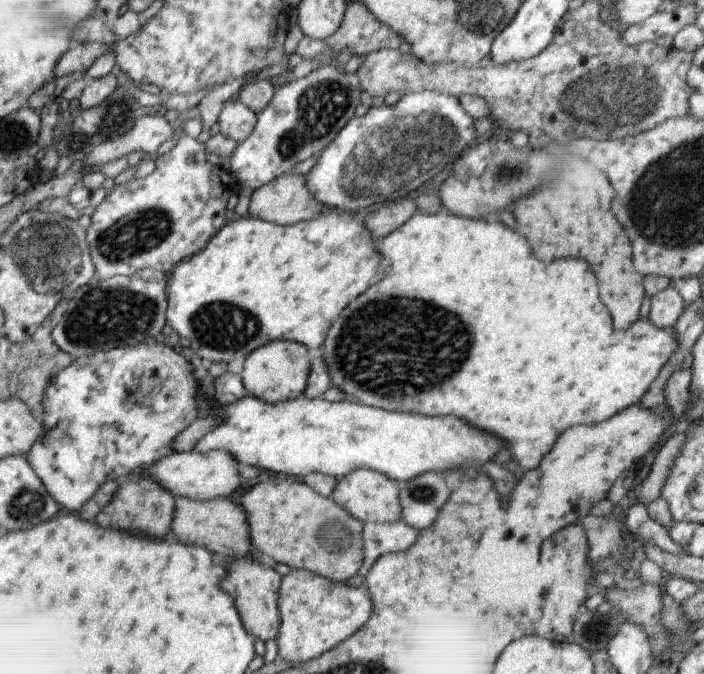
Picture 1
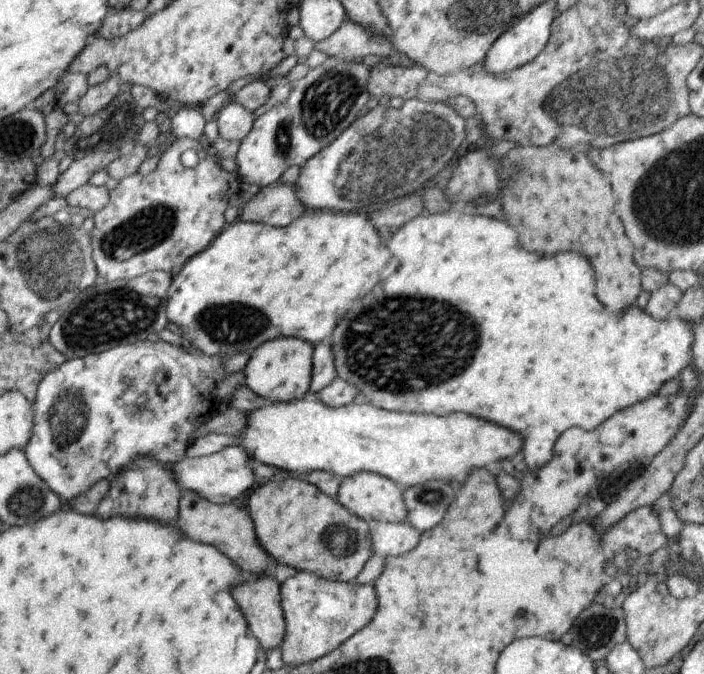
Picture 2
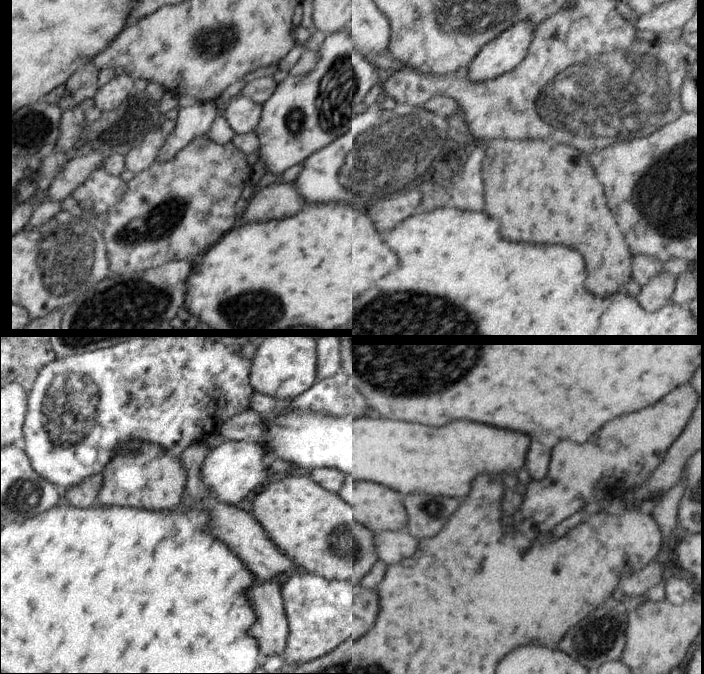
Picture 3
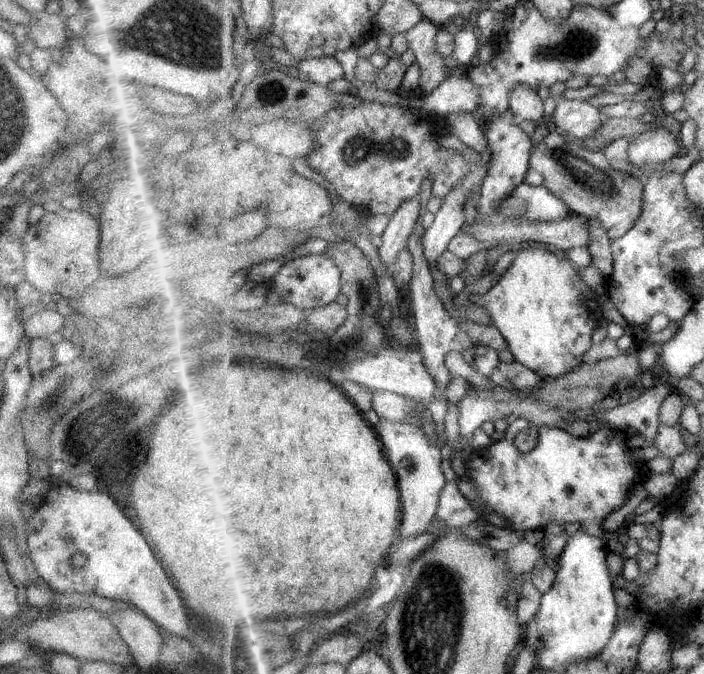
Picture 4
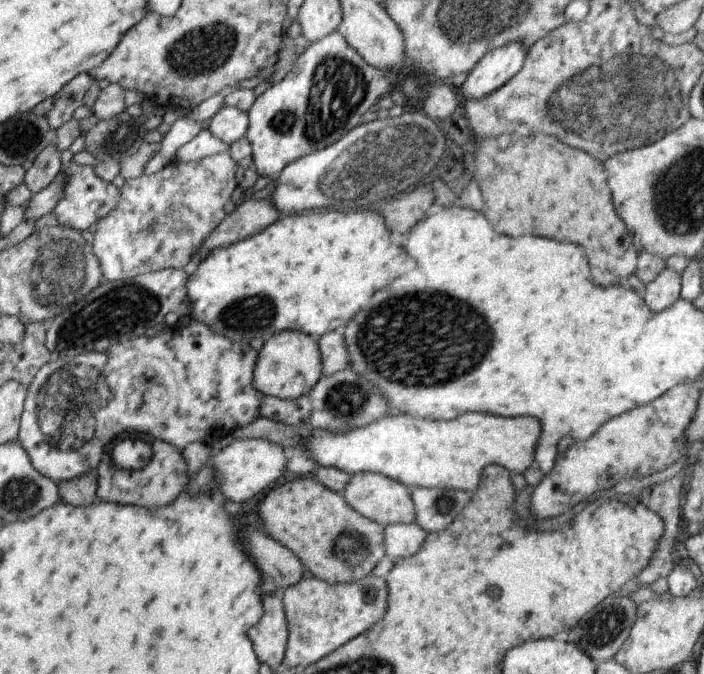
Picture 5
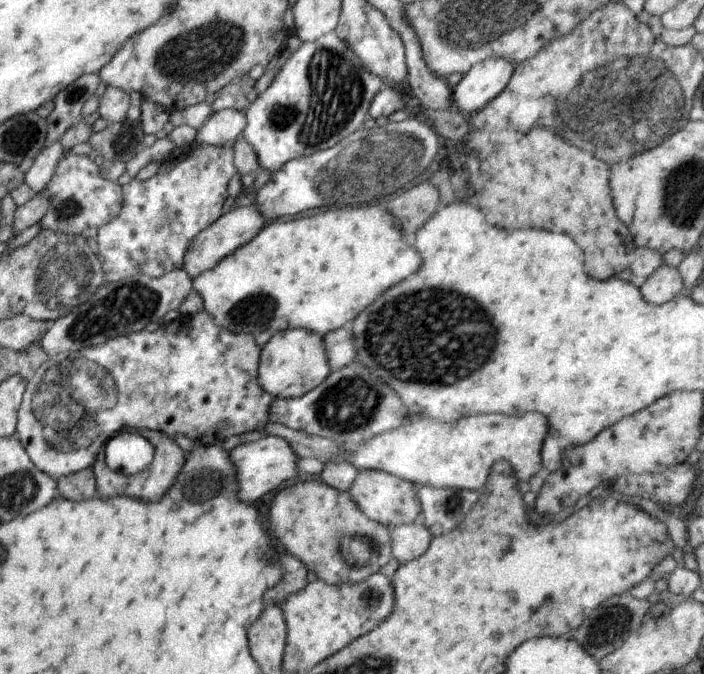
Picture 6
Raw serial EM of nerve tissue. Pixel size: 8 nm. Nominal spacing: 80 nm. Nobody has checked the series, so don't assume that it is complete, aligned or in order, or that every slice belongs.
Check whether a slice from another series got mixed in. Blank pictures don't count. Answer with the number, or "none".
4

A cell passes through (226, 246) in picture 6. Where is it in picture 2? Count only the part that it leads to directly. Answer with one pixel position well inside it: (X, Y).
(278, 204)

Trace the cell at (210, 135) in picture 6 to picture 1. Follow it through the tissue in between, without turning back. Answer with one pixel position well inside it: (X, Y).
(237, 122)

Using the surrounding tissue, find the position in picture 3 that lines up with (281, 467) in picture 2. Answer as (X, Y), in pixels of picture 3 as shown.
(281, 465)

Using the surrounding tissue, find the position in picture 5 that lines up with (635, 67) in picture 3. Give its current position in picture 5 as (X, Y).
(642, 69)

